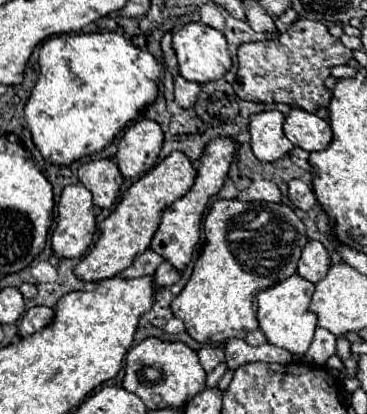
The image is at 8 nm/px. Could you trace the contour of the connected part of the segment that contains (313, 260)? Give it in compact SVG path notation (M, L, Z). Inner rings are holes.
M309 241L303 249L303 255L299 259L299 269L297 273L305 279L309 279L311 283L321 281L327 271L329 271L329 251L323 247L321 241Z

